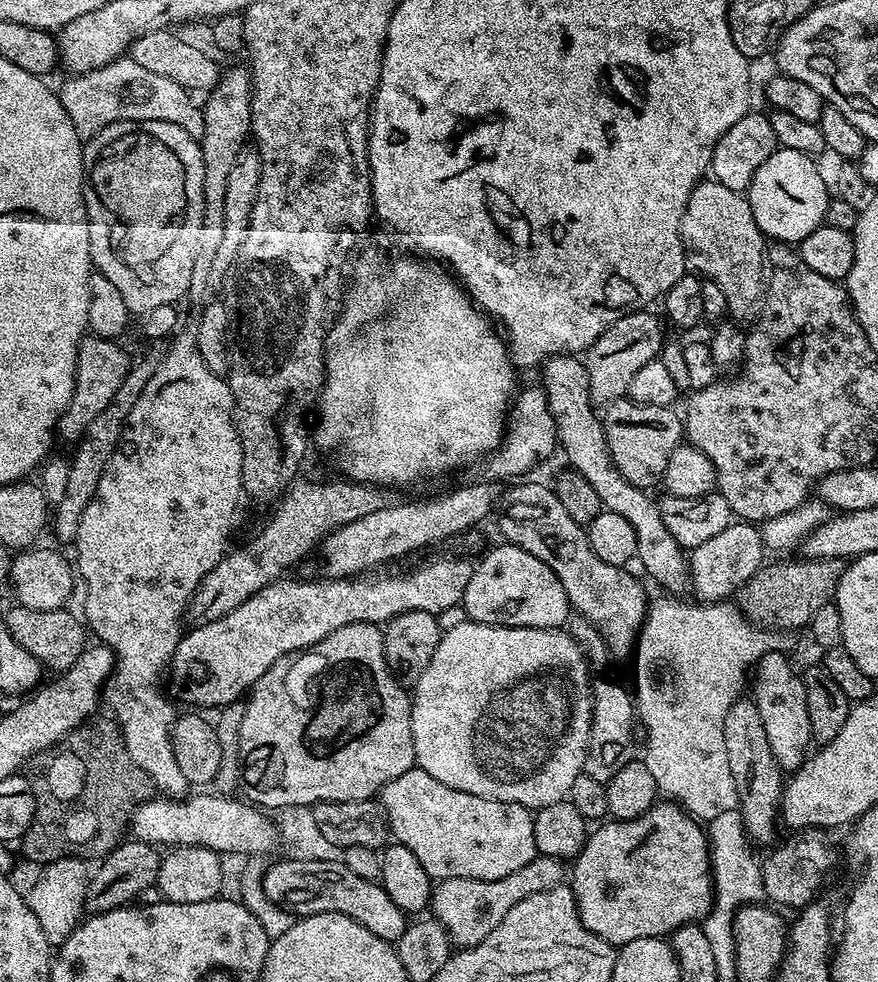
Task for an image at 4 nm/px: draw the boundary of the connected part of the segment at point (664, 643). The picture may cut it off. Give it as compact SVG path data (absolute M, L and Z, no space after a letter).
M660 594L652 605L647 605L634 649L634 712L639 723L640 720L644 723L644 732L648 735L648 741L642 744L642 759L657 789L678 802L689 816L709 822L726 810L739 809L734 774L730 774L730 762L726 758L726 742L722 742L722 726L726 722L726 710L741 699L743 692L740 691L743 688L745 691L750 673L767 652L773 651L774 644L773 633L753 624L735 603L691 603L683 604L680 598Z

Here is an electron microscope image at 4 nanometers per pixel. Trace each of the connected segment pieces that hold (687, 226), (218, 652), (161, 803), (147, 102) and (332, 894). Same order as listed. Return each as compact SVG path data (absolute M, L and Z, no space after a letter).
M714 178L701 180L690 194L688 207L685 208L680 219L680 237L684 240L685 249L691 253L691 267L693 264L697 268L693 269L701 277L713 280L722 288L728 303L727 311L731 315L744 316L761 303L762 293L766 288L766 237L758 230L754 222L754 214L750 214L747 195L722 186Z
M440 556L437 560L424 560L409 572L380 570L375 574L361 574L351 578L319 578L320 580L312 581L278 579L258 594L246 598L246 602L242 602L238 610L230 610L226 618L214 618L214 622L189 627L189 632L187 629L181 635L170 665L170 684L176 687L175 695L180 695L188 704L197 704L197 709L219 710L227 704L237 703L256 685L258 678L262 678L262 674L266 674L266 670L270 670L270 666L278 662L278 658L291 652L303 652L304 649L322 642L322 638L334 634L334 630L342 630L342 626L384 626L398 614L414 610L433 614L448 612L455 604L457 607L463 601L474 567L473 561L463 560L468 558L460 556Z
M231 795L195 796L187 798L153 798L137 806L130 821L133 837L153 846L187 846L196 844L221 854L237 852L240 856L256 856L268 852L278 843L276 822L267 811Z
M121 58L67 78L69 80L58 88L58 95L81 138L94 137L106 126L118 122L170 122L197 138L204 129L204 109L192 101L195 100L193 93L170 78L162 78L162 74L138 66L131 58Z
M293 859L278 862L263 873L261 884L264 893L272 901L296 916L313 916L318 913L346 914L383 940L399 940L407 928L408 920L406 914L391 901L382 884L359 877L341 862Z

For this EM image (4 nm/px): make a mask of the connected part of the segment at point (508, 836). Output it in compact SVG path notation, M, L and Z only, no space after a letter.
M418 766L406 770L406 774L398 774L394 782L386 785L378 794L378 803L383 809L388 831L394 837L395 843L414 850L418 862L422 862L422 870L426 870L426 874L436 882L450 878L506 878L506 874L522 870L522 866L526 866L526 862L530 862L538 854L534 842L533 809L518 802L478 798L478 794L466 794L462 790L442 786L438 778L430 778L430 774L426 774L426 770Z

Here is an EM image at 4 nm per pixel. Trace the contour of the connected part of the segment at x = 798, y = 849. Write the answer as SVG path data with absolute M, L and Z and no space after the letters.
M806 830L795 836L798 837L792 838L784 844L782 842L780 845L777 845L772 850L774 852L766 860L763 859L761 867L763 872L763 884L765 886L765 897L771 903L778 906L781 906L780 904L782 904L784 906L801 908L808 903L811 903L823 889L822 884L832 866L832 850L823 837L825 835L821 831Z

